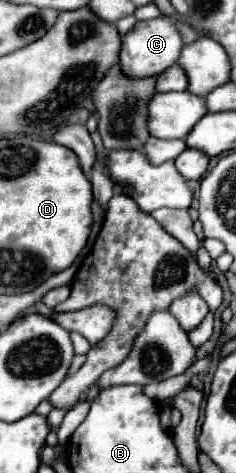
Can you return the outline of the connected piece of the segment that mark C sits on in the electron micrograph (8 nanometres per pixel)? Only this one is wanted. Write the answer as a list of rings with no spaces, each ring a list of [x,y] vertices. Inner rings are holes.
[[[166,16],[136,22],[136,26],[126,36],[122,36],[122,48],[120,48],[120,56],[118,56],[120,72],[126,78],[134,78],[134,80],[158,76],[160,72],[164,72],[166,68],[170,68],[176,62],[182,46],[184,46],[184,42],[182,42],[178,30]]]

